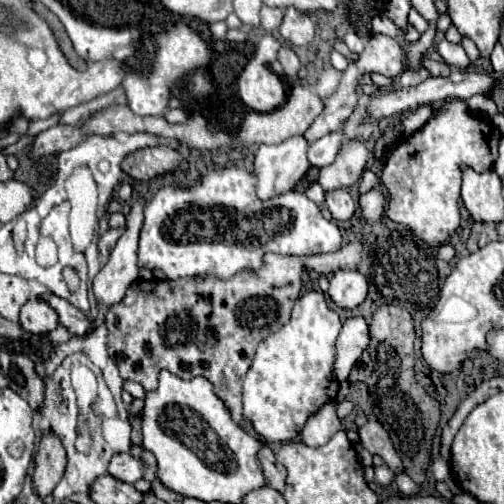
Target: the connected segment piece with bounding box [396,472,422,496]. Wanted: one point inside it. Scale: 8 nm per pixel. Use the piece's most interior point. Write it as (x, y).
(407, 487)

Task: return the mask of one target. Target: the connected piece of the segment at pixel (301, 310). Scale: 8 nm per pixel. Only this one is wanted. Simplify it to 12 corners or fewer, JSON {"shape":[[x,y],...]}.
{"shape":[[322,292],[256,350],[244,418],[290,442],[338,392]]}

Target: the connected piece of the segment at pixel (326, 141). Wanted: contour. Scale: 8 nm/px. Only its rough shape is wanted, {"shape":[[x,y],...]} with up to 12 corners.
{"shape":[[324,134],[310,144],[310,164],[332,164],[344,134]]}

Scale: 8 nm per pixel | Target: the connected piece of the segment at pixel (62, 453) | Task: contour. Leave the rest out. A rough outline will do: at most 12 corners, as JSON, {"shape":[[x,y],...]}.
{"shape":[[54,432],[42,436],[34,462],[34,490],[44,498],[66,468]]}

